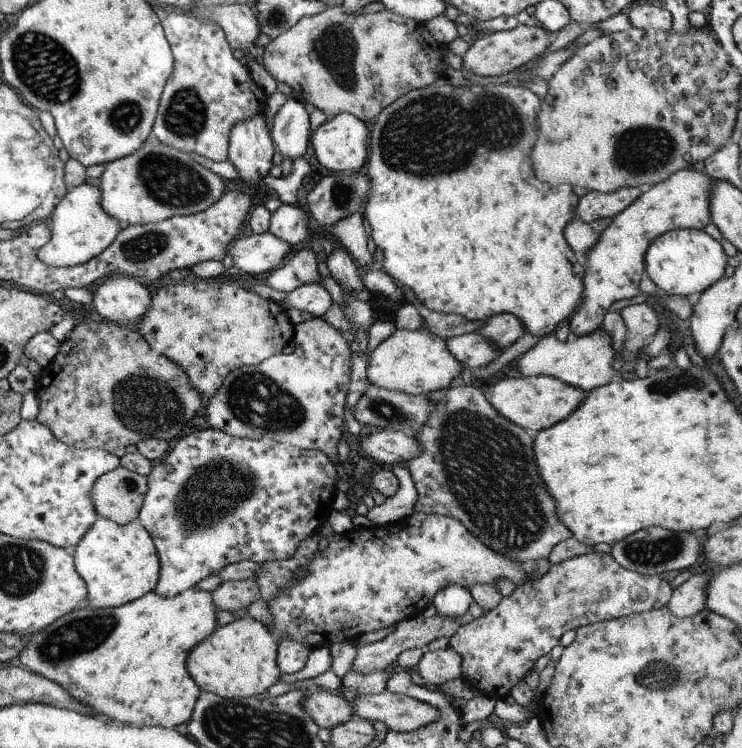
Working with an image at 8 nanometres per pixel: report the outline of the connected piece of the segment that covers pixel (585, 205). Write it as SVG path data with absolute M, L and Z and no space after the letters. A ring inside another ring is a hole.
M639 186L621 188L611 193L588 191L588 194L580 198L580 204L576 210L578 218L585 223L613 218L641 197L646 189L647 187Z

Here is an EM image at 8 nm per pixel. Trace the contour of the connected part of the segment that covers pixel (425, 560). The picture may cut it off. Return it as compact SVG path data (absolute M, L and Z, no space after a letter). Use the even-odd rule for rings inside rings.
M415 510L409 517L382 527L353 528L338 540L334 539L326 550L318 549L309 565L309 574L285 589L282 595L267 602L275 622L270 632L279 641L294 639L310 650L344 640L352 643L366 632L422 615L426 608L432 606L438 592L446 587L458 585L469 591L474 585L497 588L500 580L510 580L518 587L536 579L529 575L520 561L487 547L457 518Z

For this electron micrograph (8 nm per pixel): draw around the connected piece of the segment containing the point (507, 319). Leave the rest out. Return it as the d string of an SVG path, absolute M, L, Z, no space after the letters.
M504 313L491 316L488 320L485 320L485 324L478 332L492 339L493 343L500 350L503 350L514 344L518 338L522 338L527 330L517 316Z

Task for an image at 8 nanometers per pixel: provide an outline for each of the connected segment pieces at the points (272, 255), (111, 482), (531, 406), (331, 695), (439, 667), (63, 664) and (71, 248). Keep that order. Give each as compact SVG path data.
M266 231L236 238L229 244L227 255L232 256L233 264L242 272L255 276L269 274L282 266L287 256L297 248Z
M122 466L99 476L91 491L97 516L121 525L138 519L148 487L147 476Z
M540 375L501 380L489 387L487 394L487 400L502 417L533 435L568 418L582 404L588 392L576 388L574 385L566 384L559 378Z
M321 687L308 690L303 707L319 728L333 729L356 716L347 696Z
M452 647L428 651L418 663L419 674L432 686L440 687L444 683L464 679L462 656Z
M198 587L171 597L150 591L114 608L82 606L30 636L27 647L20 653L20 666L61 684L74 698L96 710L95 716L133 727L172 729L191 719L201 695L201 688L188 672L187 659L190 651L220 626L217 610L213 592Z
M82 183L69 190L56 205L47 224L52 231L50 241L38 250L38 258L51 267L73 267L84 264L106 250L123 225L102 206L102 189L96 184Z

